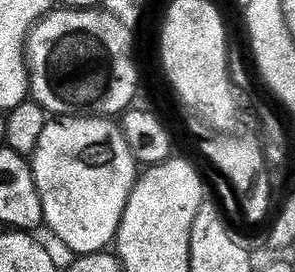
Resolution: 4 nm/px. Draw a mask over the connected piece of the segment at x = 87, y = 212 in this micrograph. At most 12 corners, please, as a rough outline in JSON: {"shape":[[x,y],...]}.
{"shape":[[116,120],[46,124],[31,168],[74,255],[114,244],[139,163]]}

